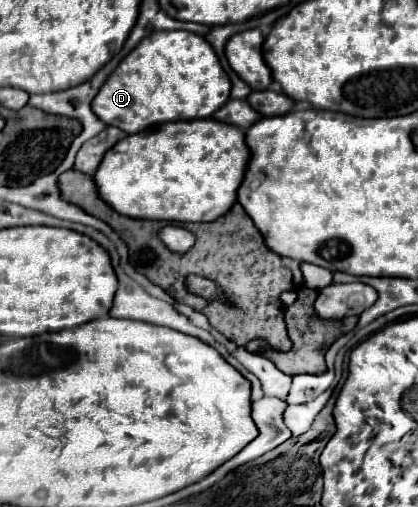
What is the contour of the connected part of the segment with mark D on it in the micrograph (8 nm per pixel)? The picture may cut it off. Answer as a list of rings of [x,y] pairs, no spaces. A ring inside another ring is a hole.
[[[160,30],[144,36],[114,68],[92,100],[92,110],[104,124],[136,134],[162,122],[208,118],[228,98],[230,80],[212,46],[202,36],[186,30]]]

